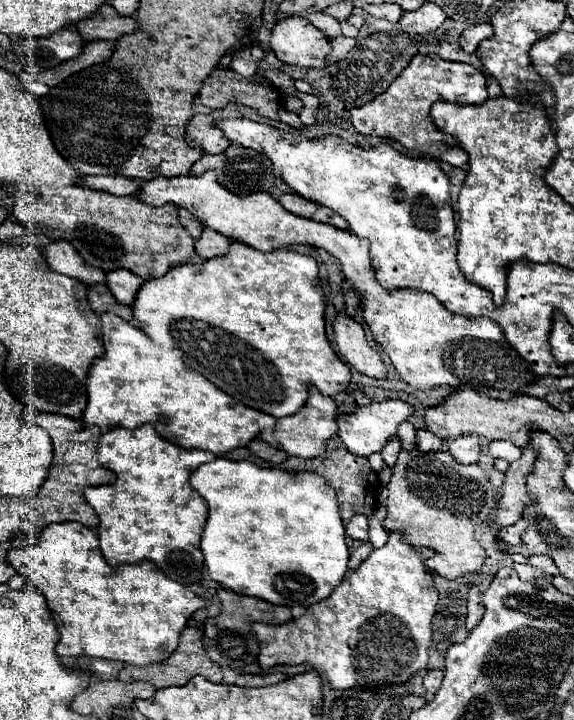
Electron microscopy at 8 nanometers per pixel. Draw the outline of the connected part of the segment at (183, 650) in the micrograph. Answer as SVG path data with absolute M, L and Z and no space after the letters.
M184 628L184 632L182 632L182 636L180 636L180 646L178 646L178 650L170 656L170 658L166 658L164 662L160 662L160 664L148 664L148 666L124 666L122 670L120 670L120 674L118 674L118 680L122 680L122 682L132 682L132 678L134 680L146 680L146 682L150 682L154 688L168 688L168 686L182 686L182 684L186 684L190 678L194 678L196 674L200 674L200 676L204 676L206 680L210 680L210 682L214 682L214 684L220 684L222 682L222 670L220 670L220 666L218 664L214 664L208 656L206 656L206 652L204 652L204 648L202 648L202 632L200 632L200 628Z

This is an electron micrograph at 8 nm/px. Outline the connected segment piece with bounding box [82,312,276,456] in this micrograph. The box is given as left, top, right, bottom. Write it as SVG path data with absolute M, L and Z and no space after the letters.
M112 312L102 314L100 320L102 320L102 340L104 340L106 354L94 360L88 372L88 380L86 380L88 406L82 416L86 424L98 426L100 430L110 430L116 426L134 430L134 428L140 428L142 424L156 424L154 428L162 438L182 448L200 448L200 450L214 452L216 456L228 454L234 448L250 444L254 438L260 436L264 428L274 428L276 424L274 416L242 406L238 400L230 398L220 388L210 384L210 380L206 380L198 372L192 372L184 364L182 352L178 348L170 346L168 342L148 338L142 330L134 328L130 322L122 320L120 316Z

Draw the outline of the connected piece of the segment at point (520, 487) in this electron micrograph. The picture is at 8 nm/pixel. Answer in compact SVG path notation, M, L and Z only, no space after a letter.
M524 448L522 456L510 464L504 480L504 496L500 508L496 508L496 522L492 524L494 530L516 524L522 518L528 500L534 500L534 496L526 488L526 476L534 470L536 458L538 454L532 448Z

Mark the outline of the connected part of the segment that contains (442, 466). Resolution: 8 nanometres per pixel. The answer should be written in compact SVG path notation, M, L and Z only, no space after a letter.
M400 450L398 464L392 468L388 482L388 516L384 528L402 532L402 538L412 546L428 546L436 554L426 560L426 566L442 578L456 580L464 574L478 572L484 564L484 548L474 538L474 528L490 520L496 506L496 490L478 464L458 464L450 452L420 452Z

